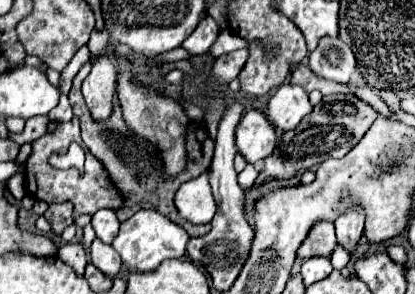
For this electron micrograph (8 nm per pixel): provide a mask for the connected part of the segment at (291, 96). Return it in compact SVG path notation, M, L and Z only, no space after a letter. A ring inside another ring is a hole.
M285 84L271 96L267 106L267 118L275 128L285 132L293 130L307 114L311 114L311 110L313 106L303 88Z

